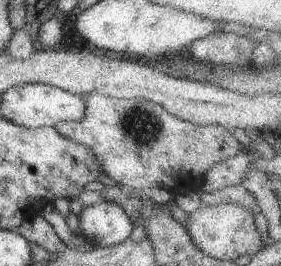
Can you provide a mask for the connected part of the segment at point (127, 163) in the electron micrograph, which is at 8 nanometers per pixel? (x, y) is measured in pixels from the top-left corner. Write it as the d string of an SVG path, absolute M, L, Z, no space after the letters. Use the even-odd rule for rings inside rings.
M93 93L83 97L83 101L86 109L80 120L59 122L54 128L64 138L80 143L86 148L89 147L100 162L100 169L105 175L115 179L118 185L129 186L133 190L166 187L175 193L180 193L200 188L204 175L212 165L246 151L246 147L239 143L230 129L215 124L200 126L180 120L161 105L149 103L149 100L117 99Z

